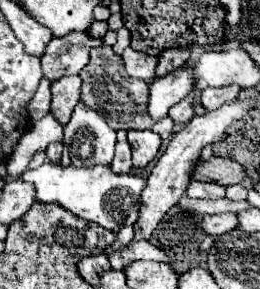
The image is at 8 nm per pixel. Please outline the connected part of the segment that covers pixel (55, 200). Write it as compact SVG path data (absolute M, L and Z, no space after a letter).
M51 162L41 164L39 168L27 168L21 180L35 186L35 202L41 204L59 204L65 210L77 214L87 222L95 222L107 230L119 232L125 224L135 224L139 216L141 190L145 188L145 178L137 174L115 174L109 166L93 168L75 168L75 166L57 166Z

